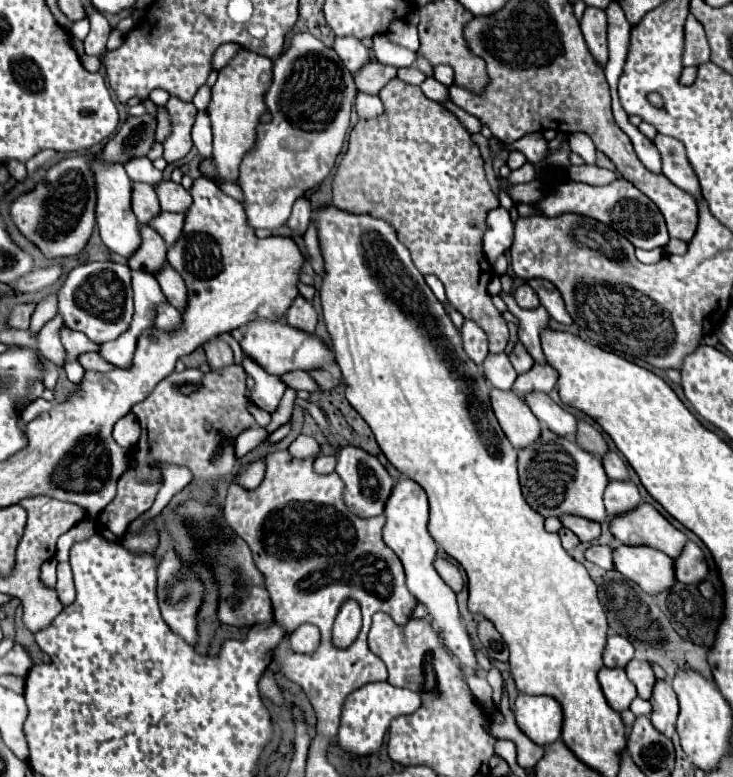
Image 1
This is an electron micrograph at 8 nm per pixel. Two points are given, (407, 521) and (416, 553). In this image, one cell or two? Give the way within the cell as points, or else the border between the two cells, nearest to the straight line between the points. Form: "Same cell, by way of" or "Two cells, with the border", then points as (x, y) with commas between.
Same cell, by way of (414, 537)

